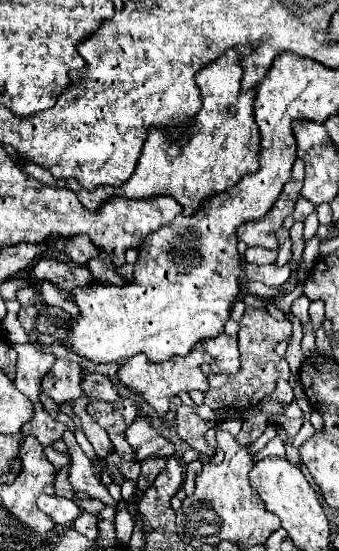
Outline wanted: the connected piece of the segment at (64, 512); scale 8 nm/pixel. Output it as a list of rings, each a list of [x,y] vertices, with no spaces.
[[[41,495],[37,499],[37,505],[43,513],[47,513],[55,523],[65,525],[75,521],[75,517],[81,513],[81,509],[75,505],[73,499],[67,497],[57,497],[57,495]]]

